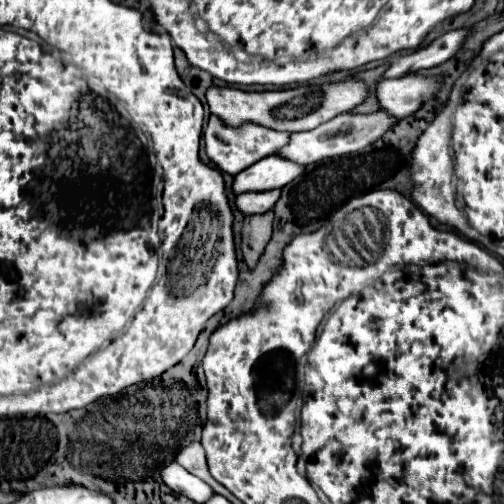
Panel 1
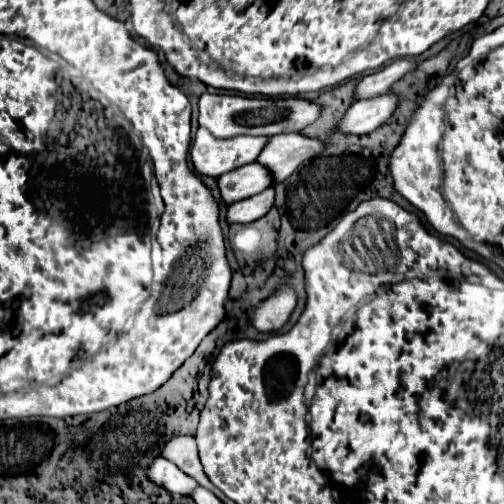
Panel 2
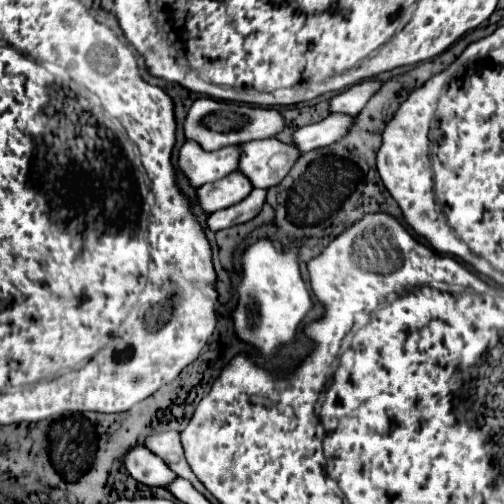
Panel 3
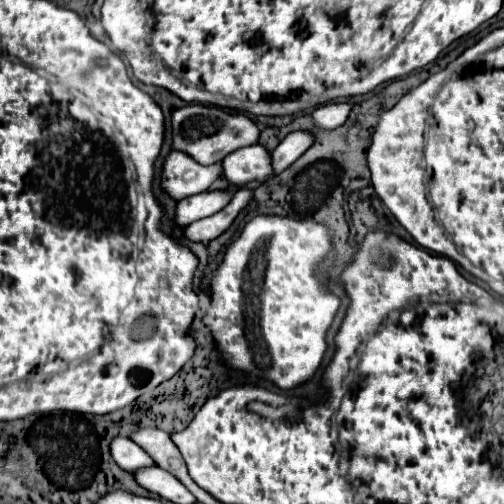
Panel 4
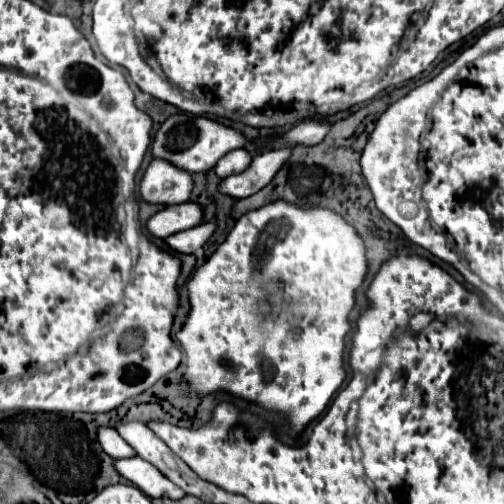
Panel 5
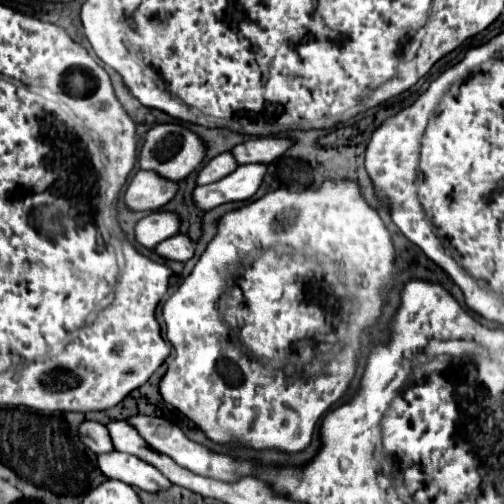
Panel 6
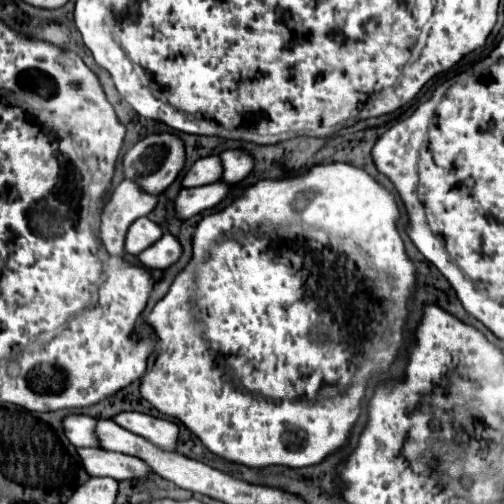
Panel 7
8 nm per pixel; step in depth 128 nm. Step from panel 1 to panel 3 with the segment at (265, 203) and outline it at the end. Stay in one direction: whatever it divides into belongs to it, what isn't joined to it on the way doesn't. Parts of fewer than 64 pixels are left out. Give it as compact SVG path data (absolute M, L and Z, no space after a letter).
M252 190L242 202L210 214L206 218L206 228L212 232L218 232L218 230L248 222L260 212L264 202L266 202L266 190Z

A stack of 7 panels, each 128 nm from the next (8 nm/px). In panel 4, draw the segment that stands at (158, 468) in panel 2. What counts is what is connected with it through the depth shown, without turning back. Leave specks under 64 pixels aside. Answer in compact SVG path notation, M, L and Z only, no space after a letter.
M122 436L114 438L110 444L110 452L112 452L112 458L116 460L116 464L130 474L134 474L138 468L148 468L154 464L152 458L130 438L122 438Z

